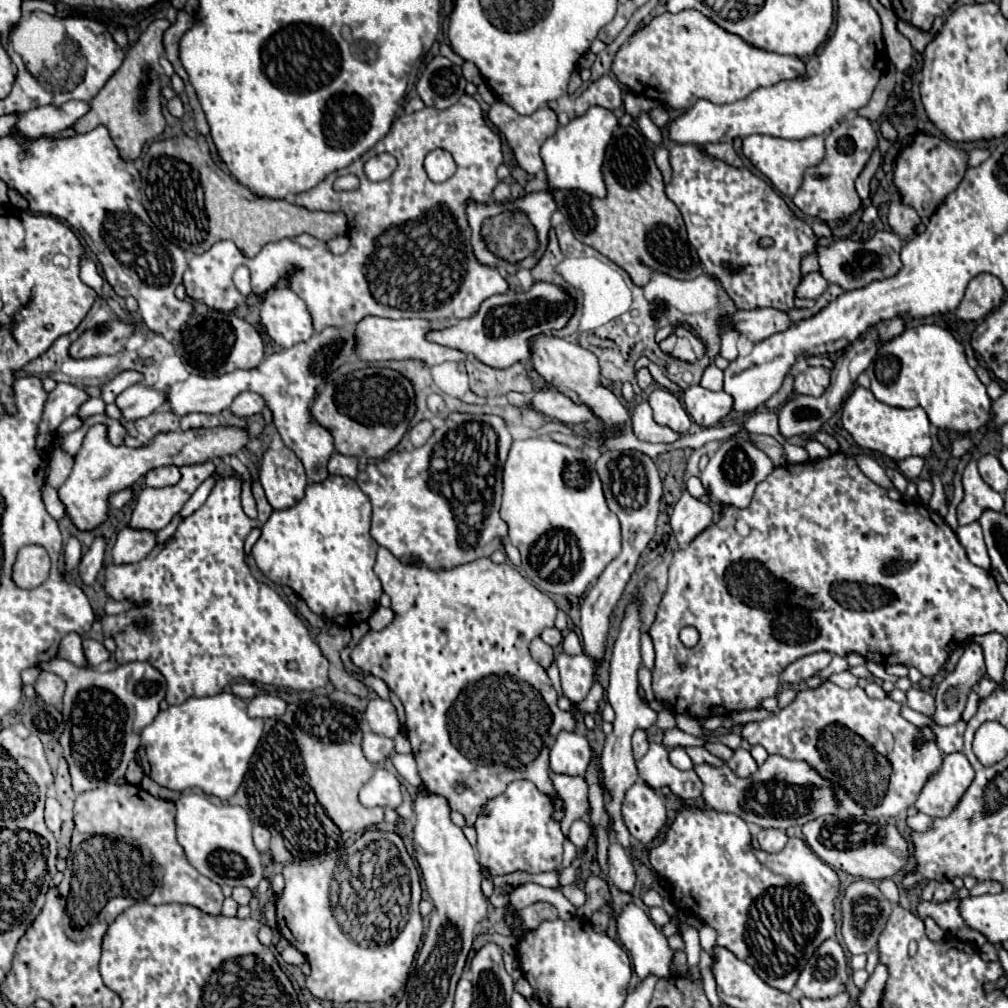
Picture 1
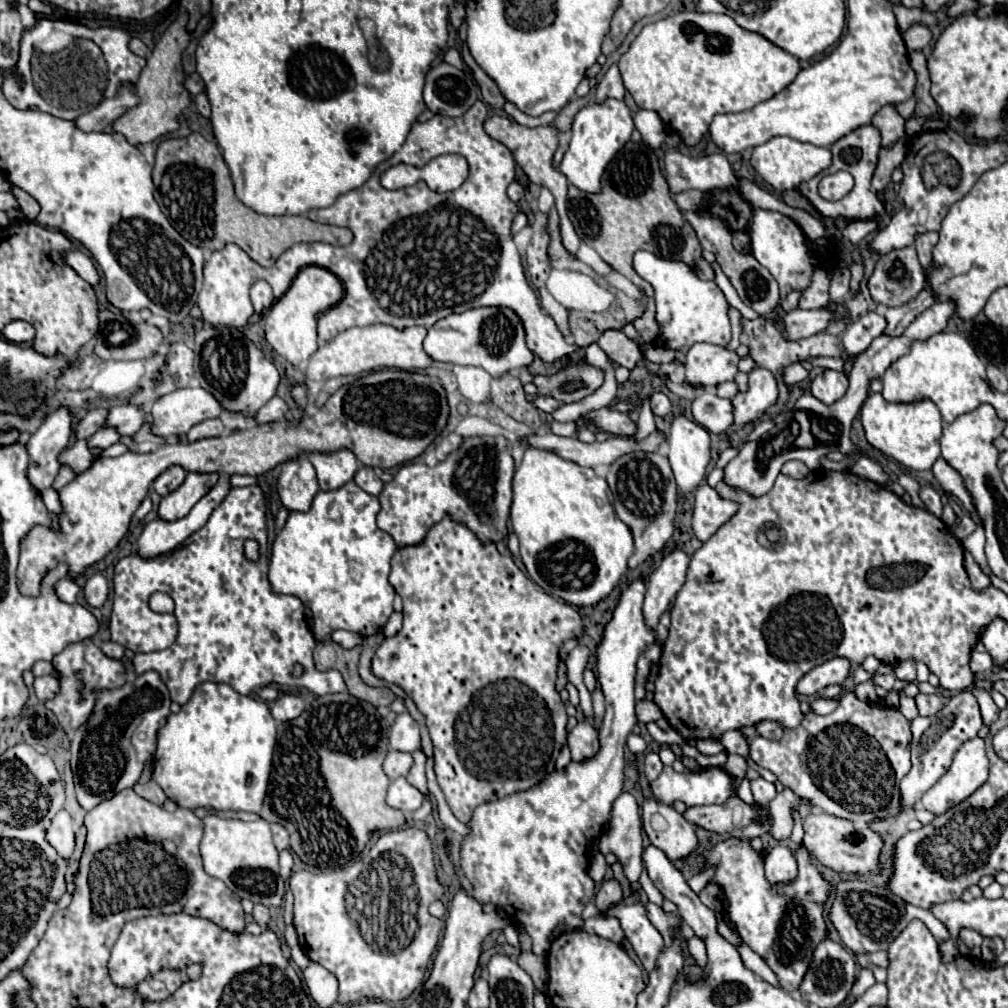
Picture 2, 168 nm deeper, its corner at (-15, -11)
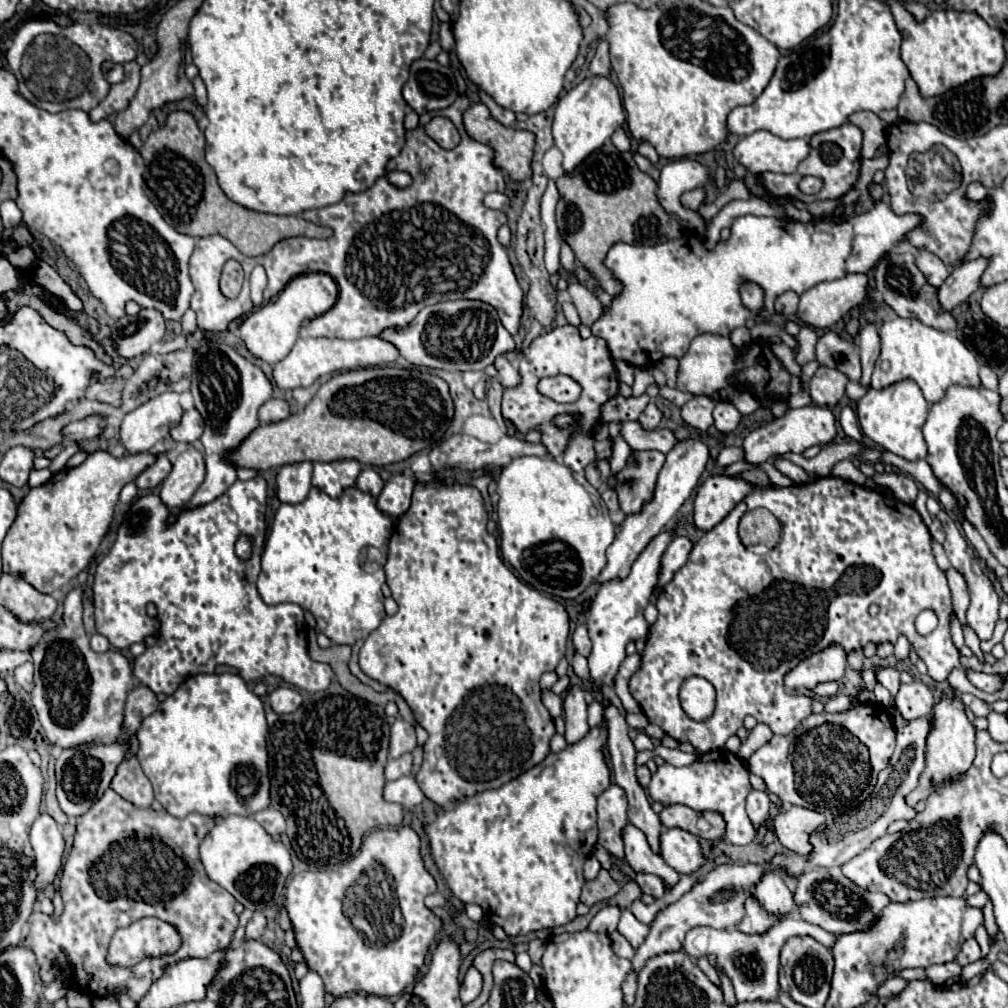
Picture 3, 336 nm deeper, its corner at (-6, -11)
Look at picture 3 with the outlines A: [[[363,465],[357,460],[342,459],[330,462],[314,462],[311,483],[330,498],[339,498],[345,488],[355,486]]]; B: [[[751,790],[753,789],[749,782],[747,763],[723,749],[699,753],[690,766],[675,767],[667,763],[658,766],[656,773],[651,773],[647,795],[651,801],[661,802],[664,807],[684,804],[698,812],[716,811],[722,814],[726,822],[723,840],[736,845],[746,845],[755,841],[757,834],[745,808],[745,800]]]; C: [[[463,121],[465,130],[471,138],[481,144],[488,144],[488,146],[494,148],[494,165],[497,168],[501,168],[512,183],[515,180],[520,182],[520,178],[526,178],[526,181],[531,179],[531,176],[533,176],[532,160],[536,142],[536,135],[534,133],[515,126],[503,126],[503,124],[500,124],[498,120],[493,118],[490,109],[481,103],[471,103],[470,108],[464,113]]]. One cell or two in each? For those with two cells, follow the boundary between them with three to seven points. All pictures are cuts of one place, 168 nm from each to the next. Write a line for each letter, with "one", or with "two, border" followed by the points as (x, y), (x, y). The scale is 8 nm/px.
A: one
B: one
C: one

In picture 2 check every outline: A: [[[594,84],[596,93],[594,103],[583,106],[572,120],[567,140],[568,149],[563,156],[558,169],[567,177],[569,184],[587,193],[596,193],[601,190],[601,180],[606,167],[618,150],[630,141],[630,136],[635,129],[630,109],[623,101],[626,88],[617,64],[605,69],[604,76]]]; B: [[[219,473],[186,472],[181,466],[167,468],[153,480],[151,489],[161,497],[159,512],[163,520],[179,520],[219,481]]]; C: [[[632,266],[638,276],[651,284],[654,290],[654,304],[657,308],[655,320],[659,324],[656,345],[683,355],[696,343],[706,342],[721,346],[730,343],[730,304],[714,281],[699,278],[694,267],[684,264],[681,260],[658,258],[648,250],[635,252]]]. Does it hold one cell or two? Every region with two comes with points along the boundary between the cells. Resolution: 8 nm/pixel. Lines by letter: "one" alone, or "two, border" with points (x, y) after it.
A: two, border (622, 100), (607, 97), (599, 102), (595, 102)
B: two, border (186, 472), (178, 486), (161, 498)
C: one

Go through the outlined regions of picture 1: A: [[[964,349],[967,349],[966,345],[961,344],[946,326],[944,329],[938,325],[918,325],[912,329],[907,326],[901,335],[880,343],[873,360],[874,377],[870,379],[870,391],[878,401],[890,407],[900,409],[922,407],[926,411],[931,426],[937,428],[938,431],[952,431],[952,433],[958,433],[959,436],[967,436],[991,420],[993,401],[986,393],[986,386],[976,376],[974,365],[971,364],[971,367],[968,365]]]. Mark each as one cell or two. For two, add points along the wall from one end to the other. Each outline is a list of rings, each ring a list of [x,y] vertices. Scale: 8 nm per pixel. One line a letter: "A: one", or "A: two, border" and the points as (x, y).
A: one

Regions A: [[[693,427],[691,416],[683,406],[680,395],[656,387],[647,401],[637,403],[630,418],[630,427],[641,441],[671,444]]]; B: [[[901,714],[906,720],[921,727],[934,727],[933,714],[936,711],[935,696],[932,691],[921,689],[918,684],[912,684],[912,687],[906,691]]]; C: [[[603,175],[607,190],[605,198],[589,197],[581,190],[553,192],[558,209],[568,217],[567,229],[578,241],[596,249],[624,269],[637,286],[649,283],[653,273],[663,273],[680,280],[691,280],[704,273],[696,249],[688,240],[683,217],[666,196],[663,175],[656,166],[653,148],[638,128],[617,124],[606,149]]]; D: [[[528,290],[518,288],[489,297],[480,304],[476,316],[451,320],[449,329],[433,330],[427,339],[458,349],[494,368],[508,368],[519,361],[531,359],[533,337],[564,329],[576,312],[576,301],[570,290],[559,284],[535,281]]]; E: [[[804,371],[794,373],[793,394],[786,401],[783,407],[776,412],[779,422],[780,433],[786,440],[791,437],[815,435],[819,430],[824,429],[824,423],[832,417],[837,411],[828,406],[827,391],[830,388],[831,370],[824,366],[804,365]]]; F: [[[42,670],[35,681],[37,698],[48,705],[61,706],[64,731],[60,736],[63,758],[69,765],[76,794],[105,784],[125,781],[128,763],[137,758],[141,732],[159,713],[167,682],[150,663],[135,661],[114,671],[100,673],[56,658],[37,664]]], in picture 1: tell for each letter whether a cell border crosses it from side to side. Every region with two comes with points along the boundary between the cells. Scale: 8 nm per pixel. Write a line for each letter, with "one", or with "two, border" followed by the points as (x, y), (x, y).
A: two, border (647, 401), (652, 417), (657, 422), (683, 433)
B: two, border (904, 702), (912, 709), (932, 718)
C: one
D: one
E: two, border (793, 392), (817, 397), (822, 393), (826, 393)
F: two, border (42, 670), (55, 672), (64, 681), (65, 689), (61, 705)

